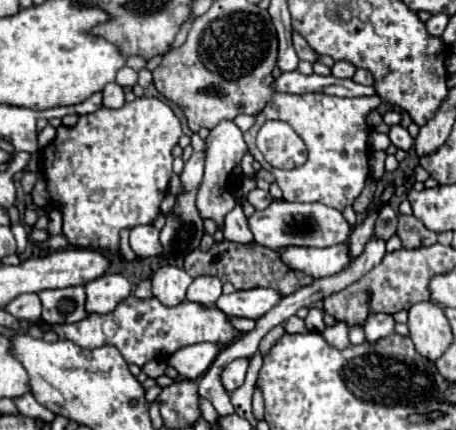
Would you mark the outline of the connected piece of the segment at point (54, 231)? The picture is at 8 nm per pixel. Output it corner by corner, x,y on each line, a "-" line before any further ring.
52,208
52,212
50,212
48,220
50,220
48,234
50,234
50,236
58,236
58,234
62,232
62,216
60,216
60,212
58,212
56,208

